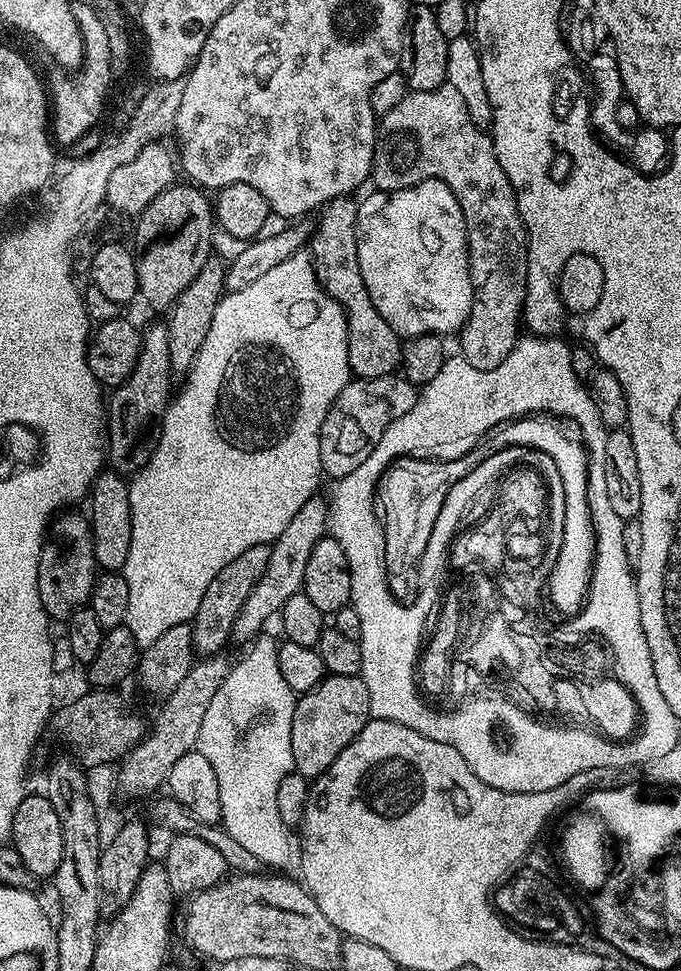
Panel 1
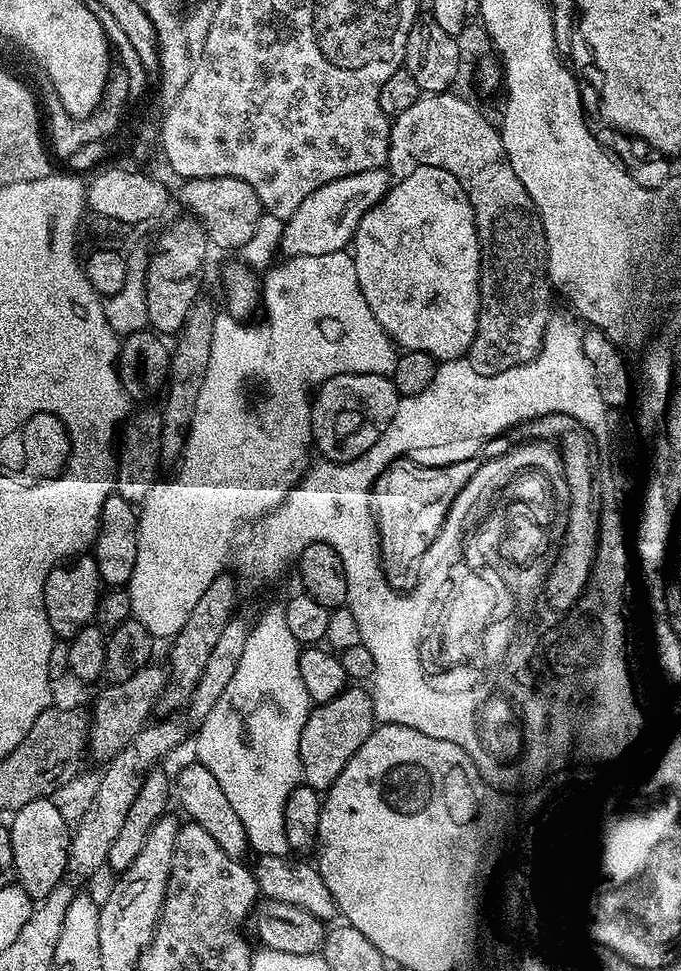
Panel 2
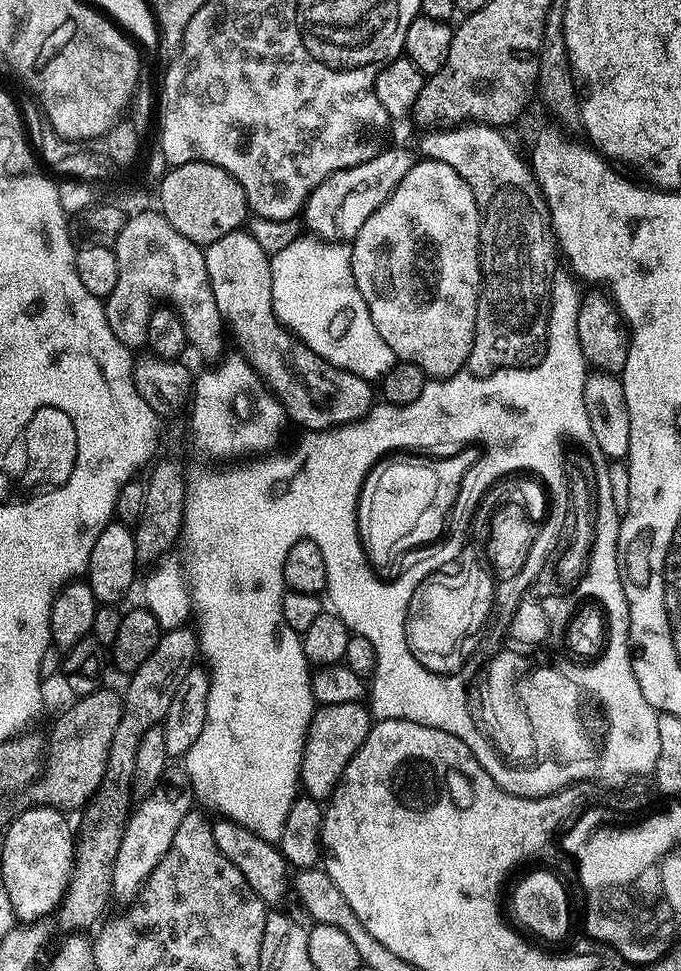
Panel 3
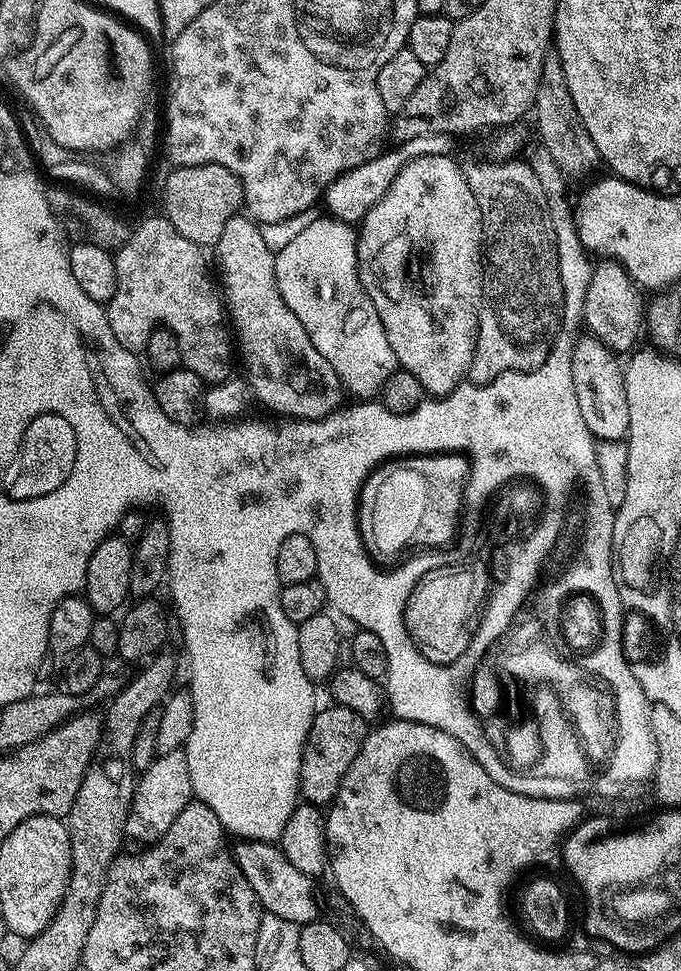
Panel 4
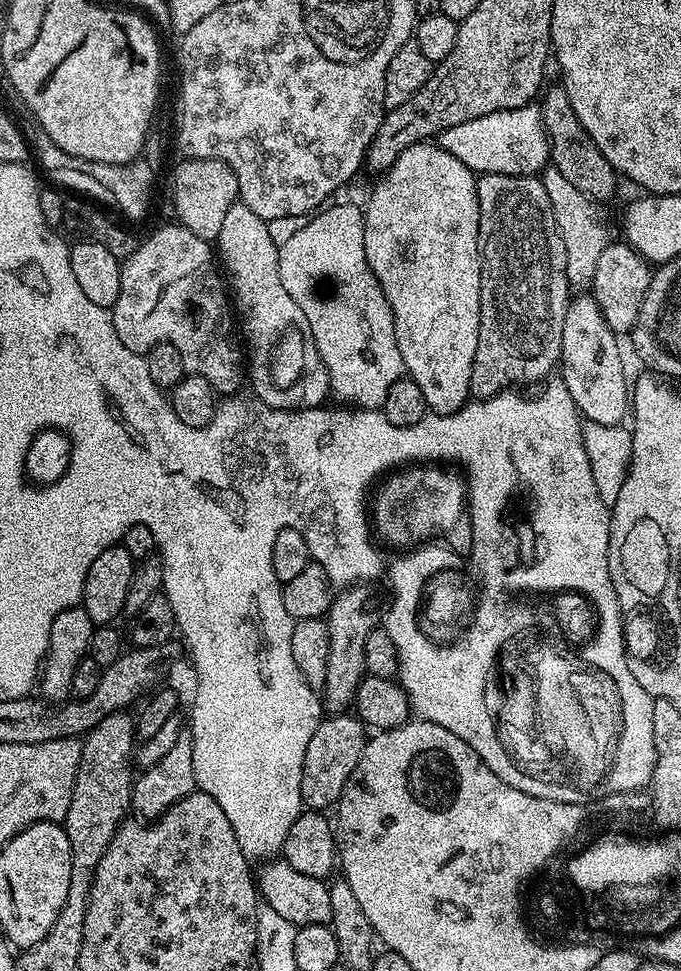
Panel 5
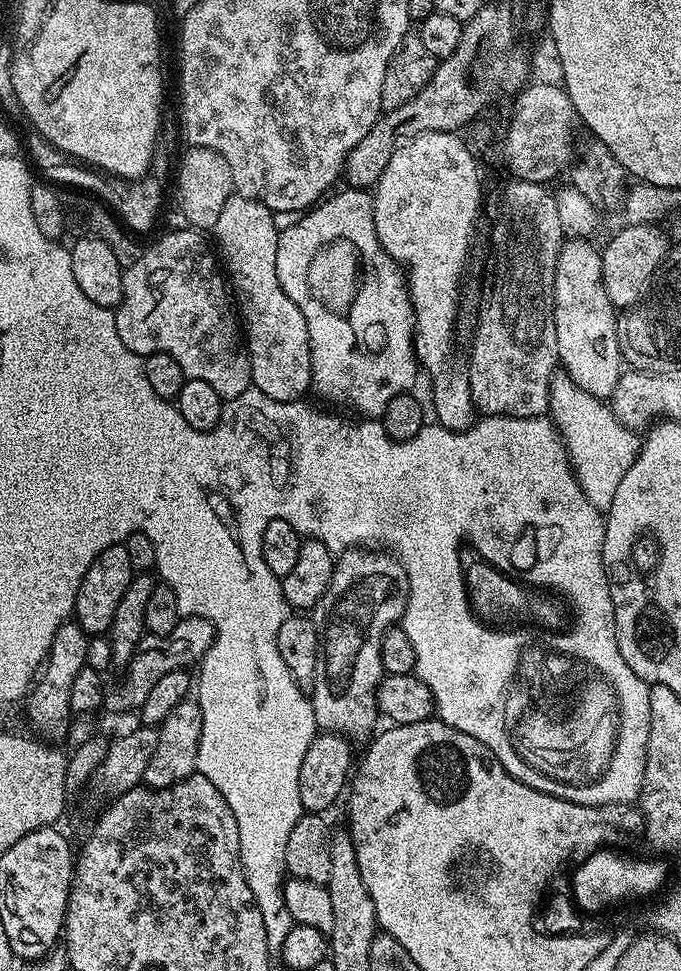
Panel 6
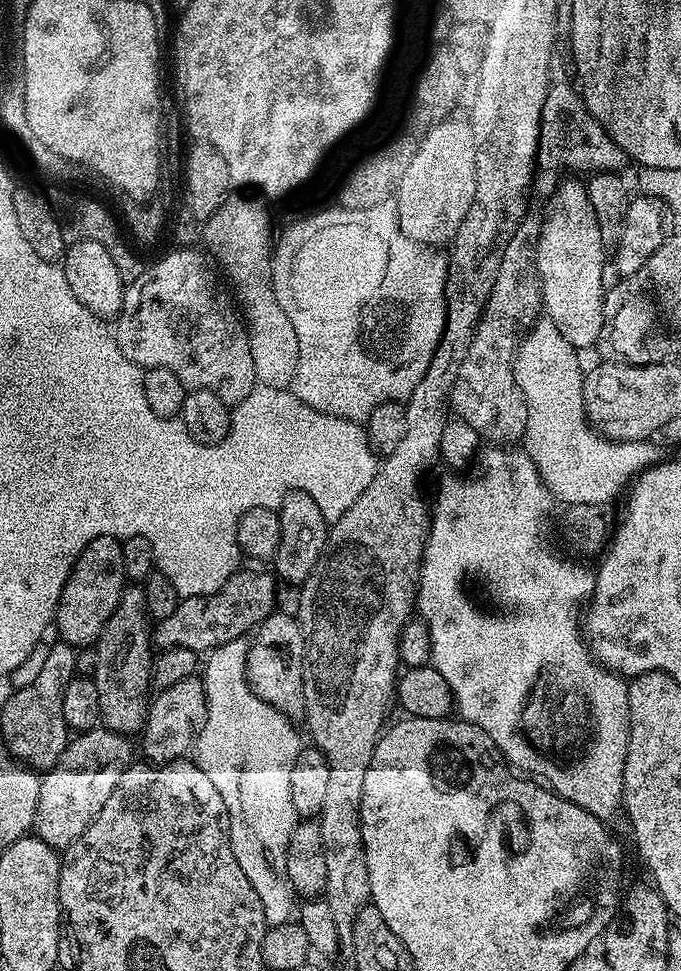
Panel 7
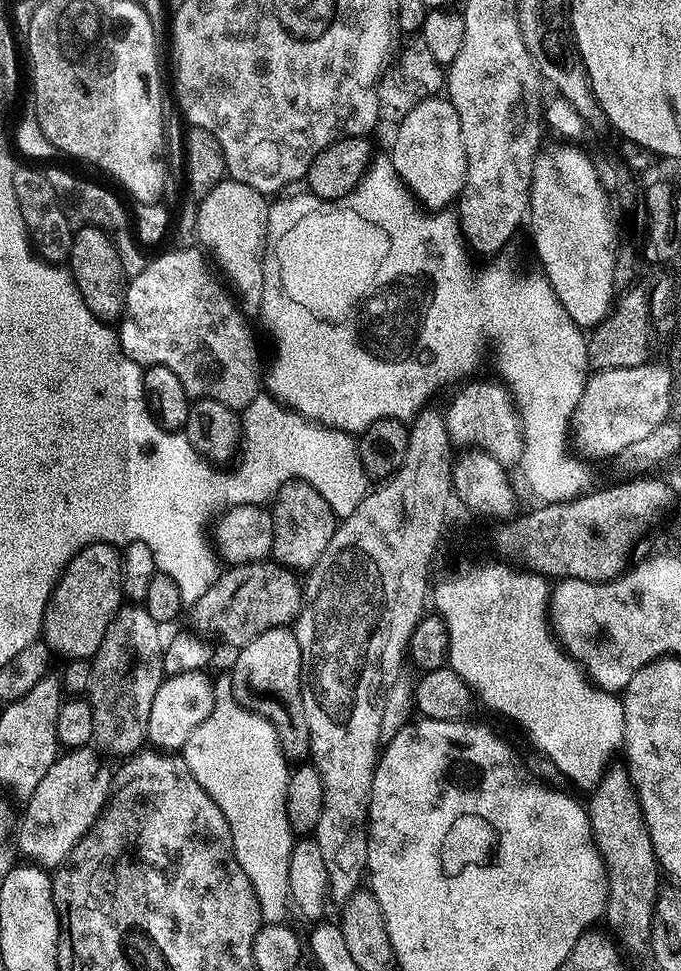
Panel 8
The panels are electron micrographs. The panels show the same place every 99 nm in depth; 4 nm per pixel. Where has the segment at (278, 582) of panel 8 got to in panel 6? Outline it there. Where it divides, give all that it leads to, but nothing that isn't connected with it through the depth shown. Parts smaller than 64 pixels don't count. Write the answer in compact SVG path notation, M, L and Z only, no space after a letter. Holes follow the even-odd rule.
M185 616L180 619L170 630L170 634L165 636L149 636L145 634L138 642L130 662L126 665L128 672L124 680L120 680L116 685L107 689L104 697L104 708L112 712L128 712L139 710L146 702L146 697L150 695L150 690L162 674L170 674L179 668L188 670L199 665L204 655L210 650L212 640L216 636L216 629L208 620L203 620L200 616Z

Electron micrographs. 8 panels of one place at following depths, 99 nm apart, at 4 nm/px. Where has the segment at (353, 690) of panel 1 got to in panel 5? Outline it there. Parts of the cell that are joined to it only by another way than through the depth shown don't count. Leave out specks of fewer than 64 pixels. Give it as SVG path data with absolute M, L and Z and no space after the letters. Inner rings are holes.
M332 714L329 720L321 719L310 742L306 746L306 758L302 762L302 782L300 783L300 803L308 810L328 810L338 801L354 766L362 758L366 743L366 725L355 715Z

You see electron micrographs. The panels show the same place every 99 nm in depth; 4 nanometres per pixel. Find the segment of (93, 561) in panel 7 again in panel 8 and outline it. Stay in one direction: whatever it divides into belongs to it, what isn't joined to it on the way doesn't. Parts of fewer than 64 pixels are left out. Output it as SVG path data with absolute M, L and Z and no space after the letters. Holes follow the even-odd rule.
M88 544L64 568L48 608L44 611L44 627L42 629L43 643L47 644L53 653L61 652L64 658L88 660L95 656L98 646L102 646L102 638L106 634L106 626L110 626L112 616L122 606L124 591L122 590L122 574L120 562L122 552L115 544Z

